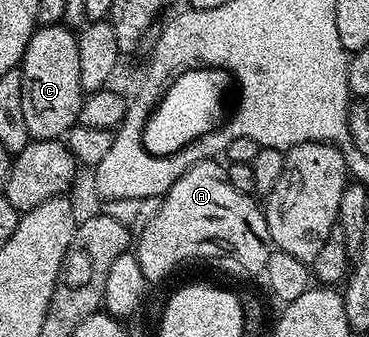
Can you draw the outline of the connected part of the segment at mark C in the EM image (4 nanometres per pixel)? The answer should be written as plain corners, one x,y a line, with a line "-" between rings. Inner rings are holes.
46,24
27,42
20,65
23,78
23,119
34,140
59,140
79,118
83,93
79,82
79,46
74,29
65,24

